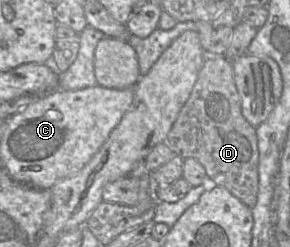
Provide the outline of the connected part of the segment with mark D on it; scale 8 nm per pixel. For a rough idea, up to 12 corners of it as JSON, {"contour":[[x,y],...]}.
{"contour":[[206,57],[167,135],[251,209],[256,127],[233,64]]}

